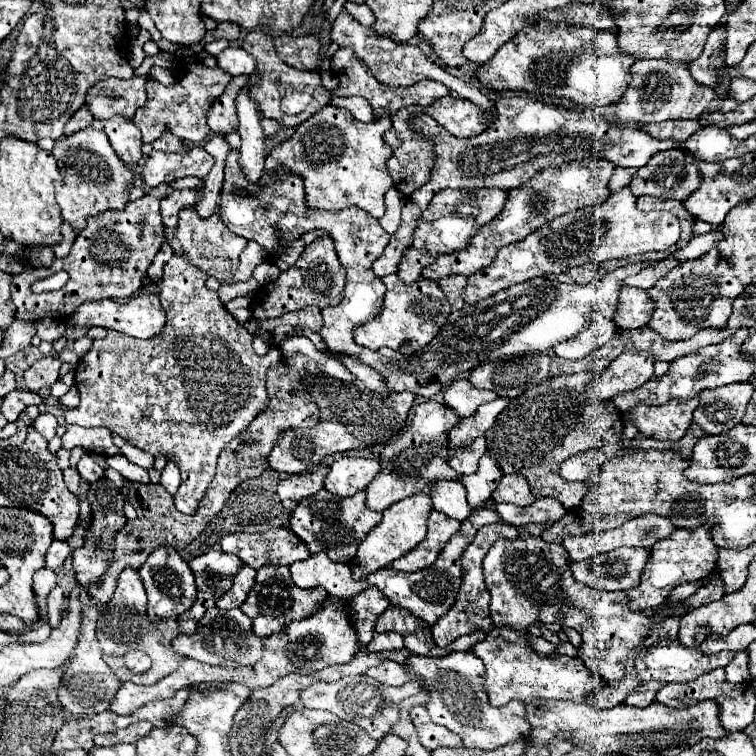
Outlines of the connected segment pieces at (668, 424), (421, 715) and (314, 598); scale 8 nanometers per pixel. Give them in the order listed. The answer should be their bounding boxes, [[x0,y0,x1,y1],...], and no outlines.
[[623,398,697,440],[411,706,463,750],[241,566,327,638]]

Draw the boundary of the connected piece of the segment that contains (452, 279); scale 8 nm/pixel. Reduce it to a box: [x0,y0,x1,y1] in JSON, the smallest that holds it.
[439,274,467,310]

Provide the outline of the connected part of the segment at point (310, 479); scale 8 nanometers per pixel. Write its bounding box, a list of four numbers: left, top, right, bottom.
[277,468,329,502]

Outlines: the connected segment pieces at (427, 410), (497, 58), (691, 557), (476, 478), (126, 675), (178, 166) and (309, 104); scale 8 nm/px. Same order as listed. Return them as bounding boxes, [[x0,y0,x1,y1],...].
[[367,402,459,512],[477,22,633,108],[627,524,717,612],[461,456,503,508],[97,568,181,684],[143,146,213,188],[243,30,331,128]]

